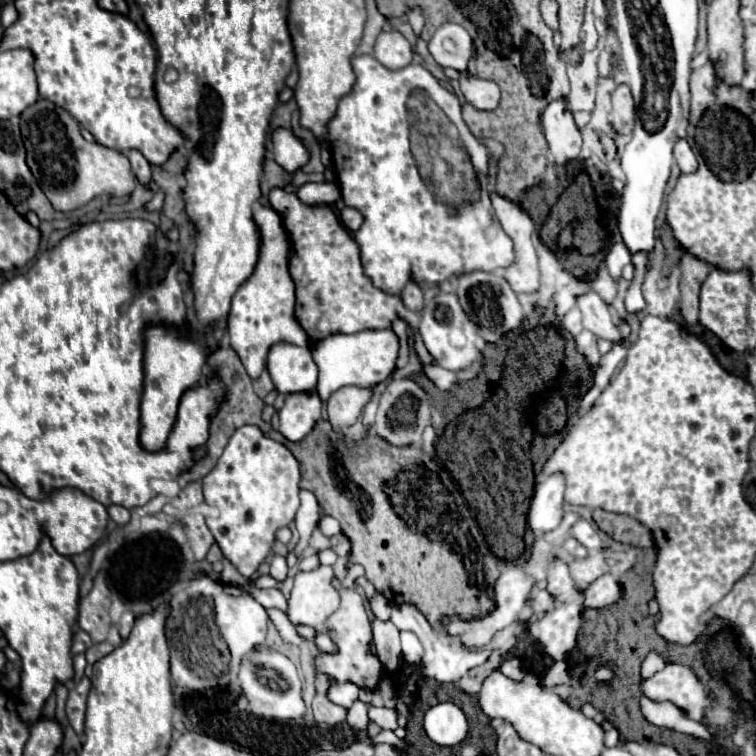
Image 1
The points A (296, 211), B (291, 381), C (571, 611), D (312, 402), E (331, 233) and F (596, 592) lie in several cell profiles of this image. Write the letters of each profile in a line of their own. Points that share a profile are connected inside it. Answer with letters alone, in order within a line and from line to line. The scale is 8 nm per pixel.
A E
B
C
D
F

